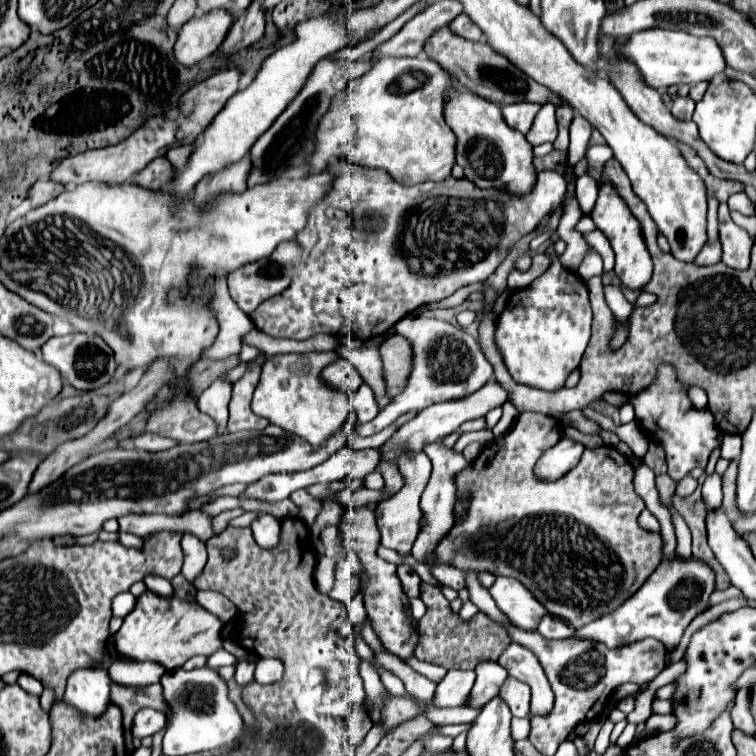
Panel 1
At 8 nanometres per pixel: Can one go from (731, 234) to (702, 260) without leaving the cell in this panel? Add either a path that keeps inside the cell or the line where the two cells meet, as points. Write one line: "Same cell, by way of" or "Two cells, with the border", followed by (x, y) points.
Two cells, with the border (719, 203), (717, 219), (719, 222), (719, 239), (721, 242), (722, 249), (721, 261)

